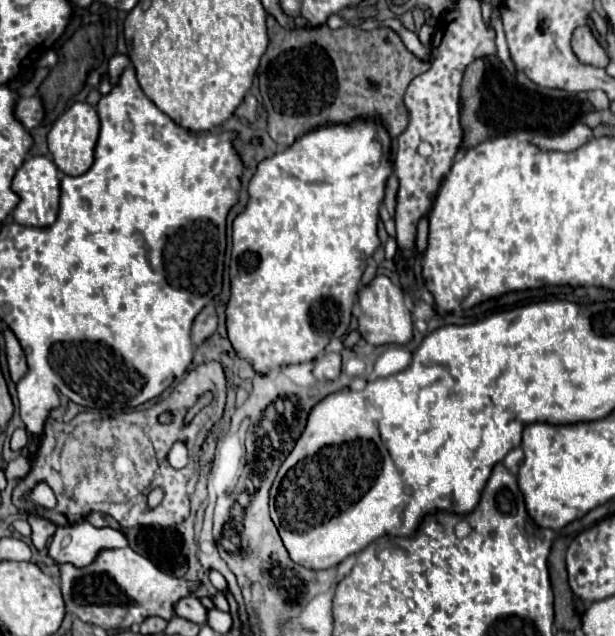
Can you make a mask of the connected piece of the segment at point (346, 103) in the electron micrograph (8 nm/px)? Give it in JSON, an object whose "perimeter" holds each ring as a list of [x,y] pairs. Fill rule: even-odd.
{"perimeter":[[[267,16],[267,30],[269,48],[259,66],[259,90],[267,110],[267,132],[281,148],[291,146],[299,136],[321,124],[351,122],[361,116],[383,120],[391,138],[407,128],[409,112],[403,96],[409,82],[429,70],[429,62],[417,60],[413,52],[401,46],[397,32],[391,28],[329,30],[327,26],[285,30],[273,16]]]}

